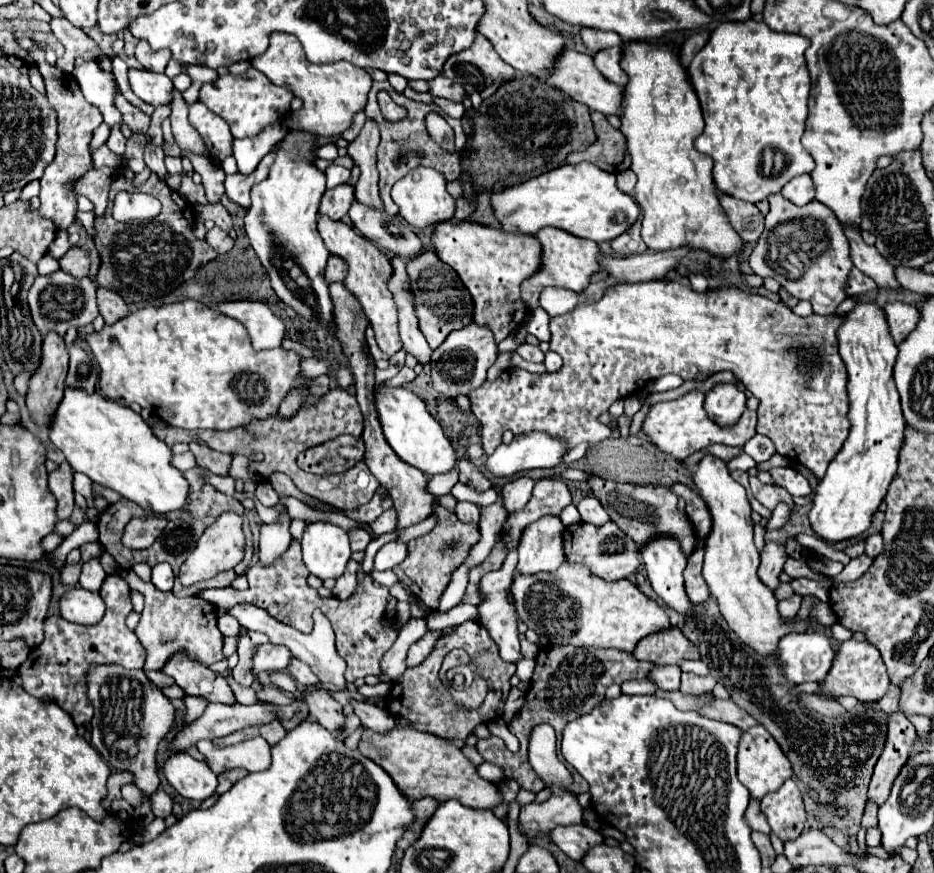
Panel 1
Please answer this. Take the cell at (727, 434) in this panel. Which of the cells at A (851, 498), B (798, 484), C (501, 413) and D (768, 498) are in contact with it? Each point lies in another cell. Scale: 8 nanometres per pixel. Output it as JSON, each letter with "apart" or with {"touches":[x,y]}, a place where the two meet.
{"A":"apart","B":"apart","C":{"touches":[756,421]},"D":"apart"}

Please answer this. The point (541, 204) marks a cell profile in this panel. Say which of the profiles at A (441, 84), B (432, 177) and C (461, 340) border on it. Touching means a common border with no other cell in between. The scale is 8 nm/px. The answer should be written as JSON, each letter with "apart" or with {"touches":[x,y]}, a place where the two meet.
{"A":"apart","B":"apart","C":"apart"}

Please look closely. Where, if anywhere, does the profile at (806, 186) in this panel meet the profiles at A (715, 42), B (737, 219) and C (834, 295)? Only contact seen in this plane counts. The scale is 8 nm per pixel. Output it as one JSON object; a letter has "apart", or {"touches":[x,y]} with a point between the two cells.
{"A":{"touches":[793,177]},"B":"apart","C":{"touches":[793,201]}}

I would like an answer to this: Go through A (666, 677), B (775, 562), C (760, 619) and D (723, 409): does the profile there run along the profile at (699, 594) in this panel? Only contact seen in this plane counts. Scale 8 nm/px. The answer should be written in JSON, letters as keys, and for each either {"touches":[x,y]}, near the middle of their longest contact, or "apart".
{"A":"apart","B":"apart","C":{"touches":[702,574]},"D":"apart"}

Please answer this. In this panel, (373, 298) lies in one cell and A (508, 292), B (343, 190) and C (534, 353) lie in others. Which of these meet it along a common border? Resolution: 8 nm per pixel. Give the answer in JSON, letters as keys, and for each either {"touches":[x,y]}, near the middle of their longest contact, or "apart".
{"A":"apart","B":{"touches":[329,217]},"C":"apart"}

